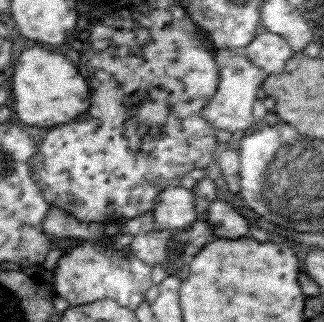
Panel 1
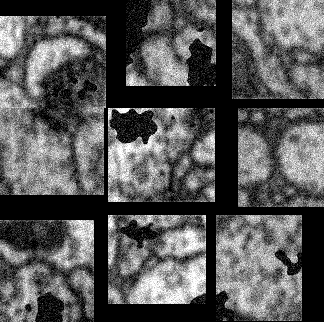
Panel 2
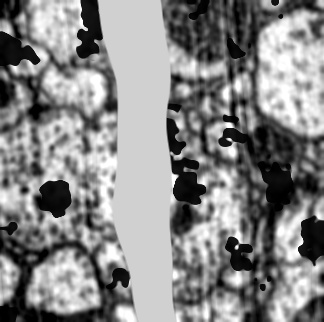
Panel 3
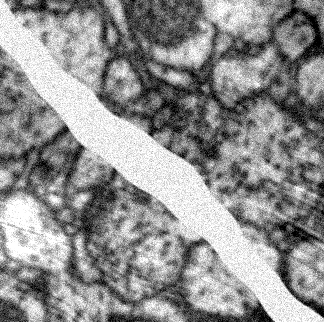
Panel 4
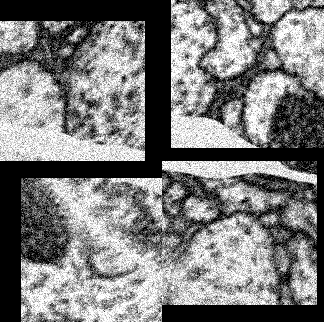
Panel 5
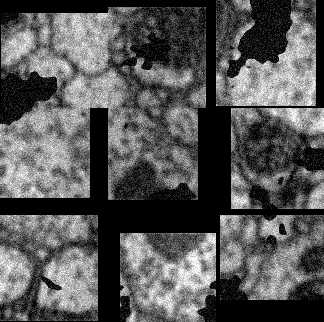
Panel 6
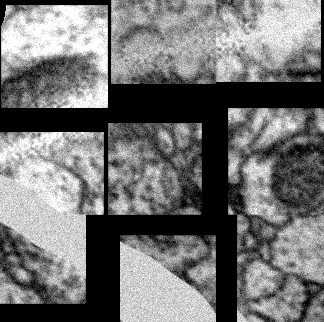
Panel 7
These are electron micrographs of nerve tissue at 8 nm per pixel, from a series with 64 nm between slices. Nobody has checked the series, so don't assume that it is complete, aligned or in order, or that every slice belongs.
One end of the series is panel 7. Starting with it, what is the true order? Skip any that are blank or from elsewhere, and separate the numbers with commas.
7, 5, 2, 4, 1, 3, 6

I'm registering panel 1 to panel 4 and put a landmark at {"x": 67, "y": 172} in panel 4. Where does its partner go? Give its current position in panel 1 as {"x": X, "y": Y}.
{"x": 169, "y": 235}

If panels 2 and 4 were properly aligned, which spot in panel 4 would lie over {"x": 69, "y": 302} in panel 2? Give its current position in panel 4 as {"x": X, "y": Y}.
{"x": 104, "y": 249}

